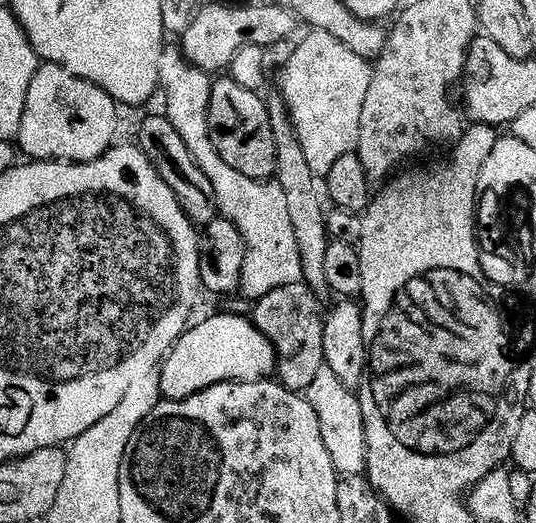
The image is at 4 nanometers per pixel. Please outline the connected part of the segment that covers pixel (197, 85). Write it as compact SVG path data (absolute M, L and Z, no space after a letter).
M164 48L159 64L159 84L161 93L167 96L165 115L169 123L177 127L177 135L185 139L189 155L197 159L201 171L205 171L205 176L213 183L218 212L230 219L241 231L247 244L247 258L239 280L239 289L250 299L258 299L277 287L303 281L301 251L297 245L297 235L293 235L285 191L281 191L281 187L270 180L254 181L249 179L249 175L241 175L241 171L233 171L233 167L229 167L229 163L217 155L207 126L212 80L212 74L198 69L188 61L182 48Z

